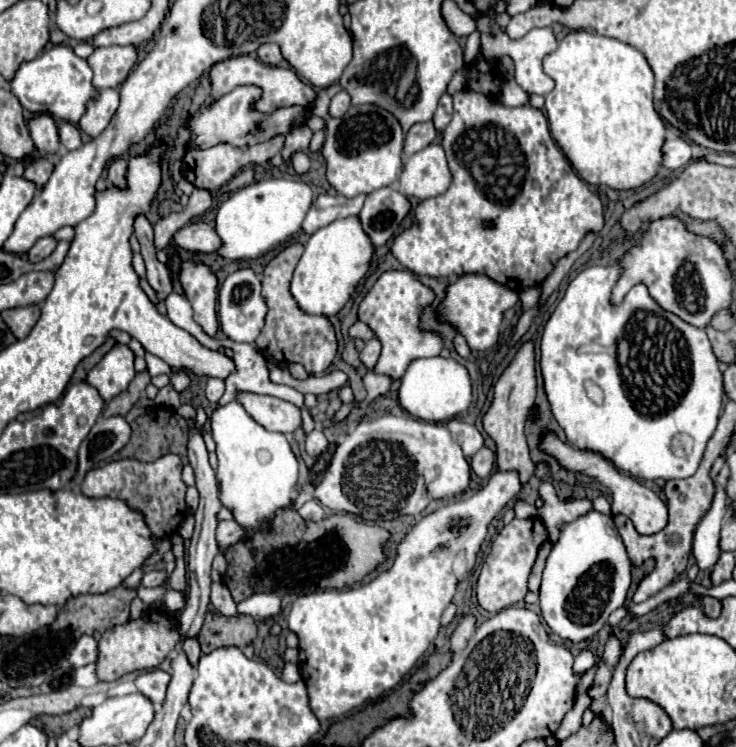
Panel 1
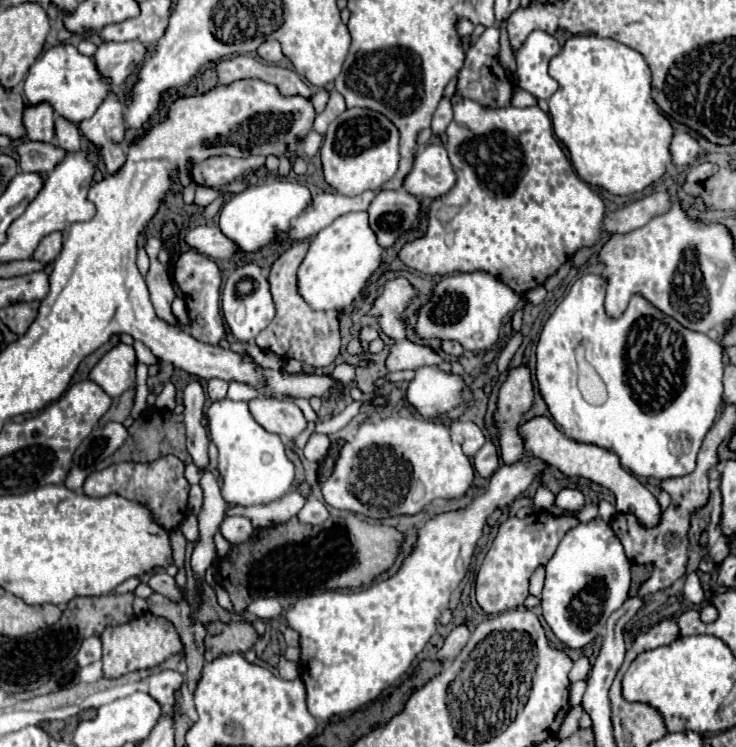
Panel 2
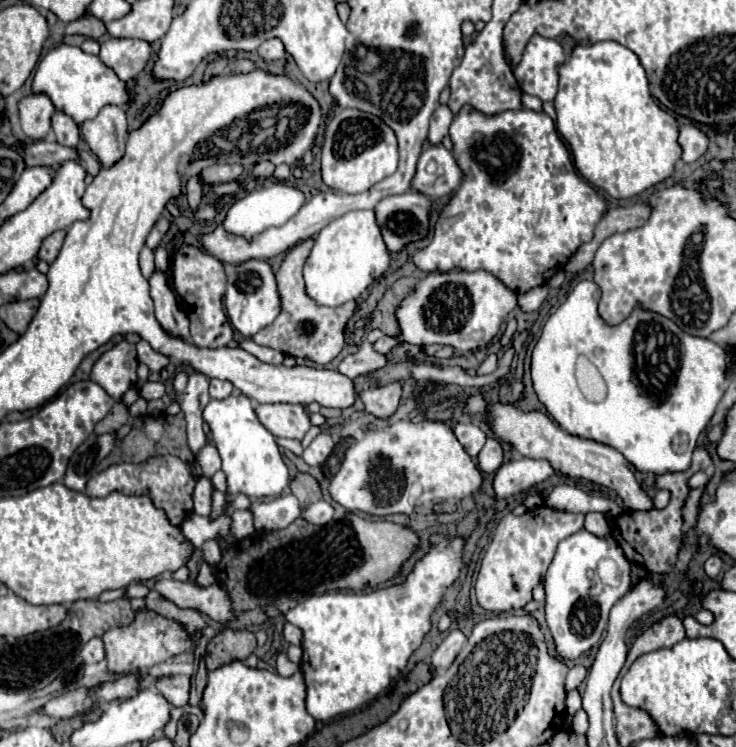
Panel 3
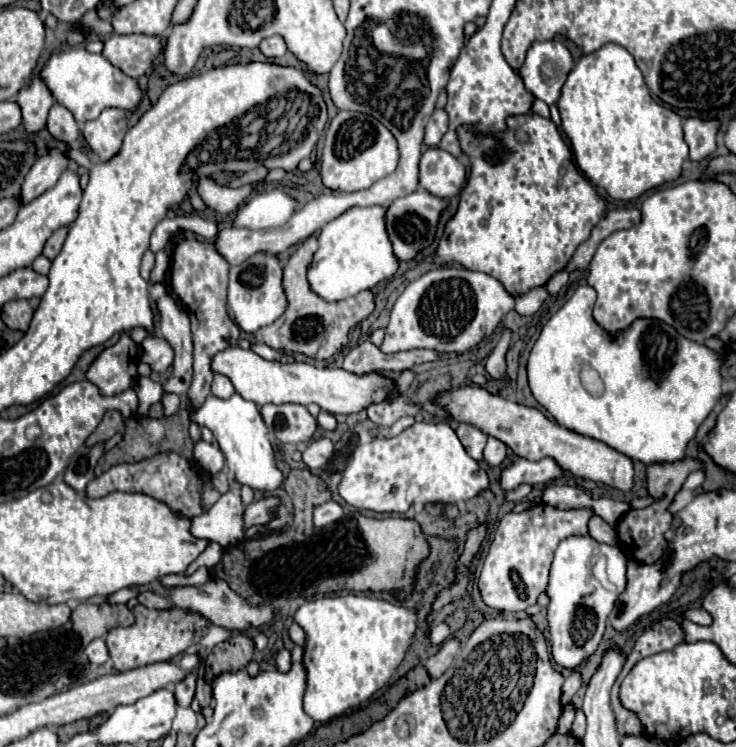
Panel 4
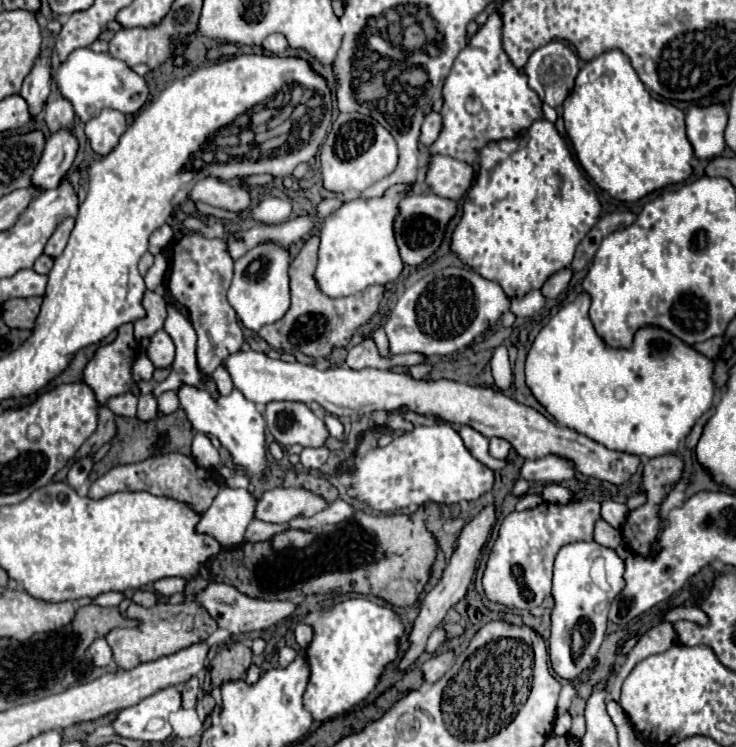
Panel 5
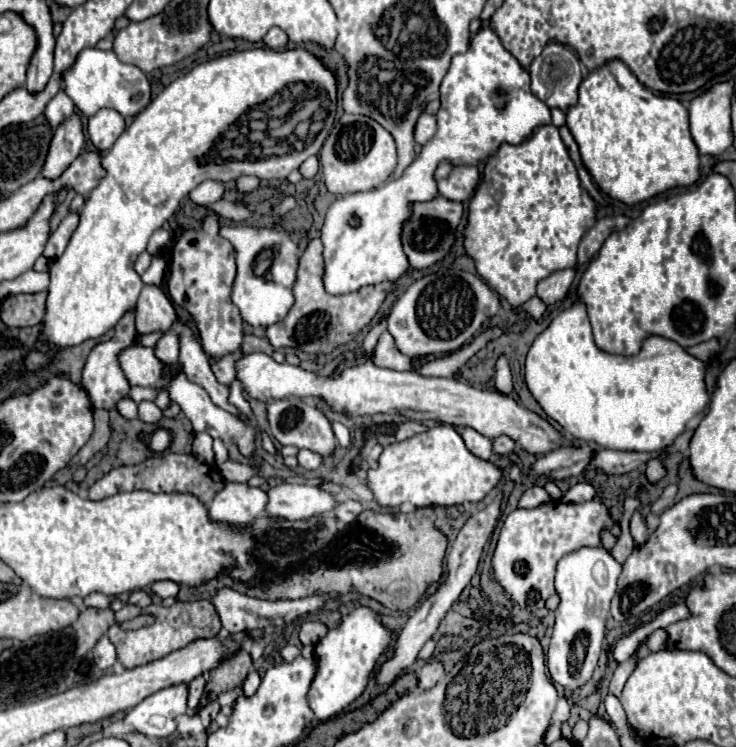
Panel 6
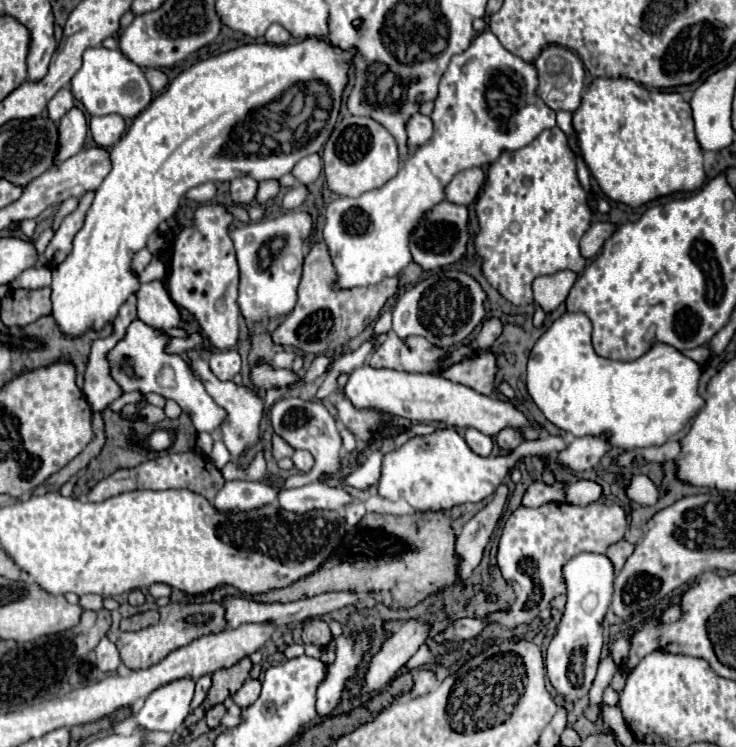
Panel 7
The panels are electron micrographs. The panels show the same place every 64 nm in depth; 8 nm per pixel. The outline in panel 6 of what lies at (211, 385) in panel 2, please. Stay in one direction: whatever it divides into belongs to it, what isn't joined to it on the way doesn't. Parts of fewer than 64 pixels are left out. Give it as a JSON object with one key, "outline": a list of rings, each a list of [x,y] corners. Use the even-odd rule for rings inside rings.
{"outline":[[[234,352],[232,356],[224,356],[224,360],[212,360],[212,372],[222,384],[230,384],[236,378],[236,360],[240,360],[240,352]]]}

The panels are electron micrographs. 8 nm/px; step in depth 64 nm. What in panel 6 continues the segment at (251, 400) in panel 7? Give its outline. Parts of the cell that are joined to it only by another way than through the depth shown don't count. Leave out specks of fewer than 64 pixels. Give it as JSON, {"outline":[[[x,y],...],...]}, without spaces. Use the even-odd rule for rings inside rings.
{"outline":[[[174,322],[172,330],[180,336],[180,364],[182,364],[182,370],[184,374],[188,376],[188,380],[200,384],[208,396],[212,398],[212,402],[236,416],[240,416],[242,420],[246,418],[244,414],[240,414],[240,410],[236,406],[232,406],[228,402],[228,396],[230,396],[230,388],[224,388],[224,384],[220,384],[214,376],[214,372],[210,370],[210,364],[208,364],[208,356],[204,356],[204,350],[200,348],[200,342],[194,340],[192,332],[188,326],[180,324],[180,322]]]}

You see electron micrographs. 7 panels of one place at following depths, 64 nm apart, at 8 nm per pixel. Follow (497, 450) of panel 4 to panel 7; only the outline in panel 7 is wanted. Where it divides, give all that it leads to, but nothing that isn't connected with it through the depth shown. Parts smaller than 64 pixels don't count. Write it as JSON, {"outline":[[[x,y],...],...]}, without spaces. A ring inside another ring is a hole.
{"outline":[[[502,428],[496,434],[496,442],[502,450],[514,450],[518,444],[524,442],[524,436],[520,436],[520,432],[516,432],[516,428]]]}

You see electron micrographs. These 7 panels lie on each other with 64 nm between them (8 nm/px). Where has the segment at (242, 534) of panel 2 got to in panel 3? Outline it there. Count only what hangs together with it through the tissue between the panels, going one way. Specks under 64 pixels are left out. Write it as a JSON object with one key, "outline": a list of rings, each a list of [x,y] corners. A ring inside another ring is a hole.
{"outline":[[[236,510],[232,520],[232,534],[236,534],[236,538],[244,540],[254,532],[254,514],[250,510]]]}

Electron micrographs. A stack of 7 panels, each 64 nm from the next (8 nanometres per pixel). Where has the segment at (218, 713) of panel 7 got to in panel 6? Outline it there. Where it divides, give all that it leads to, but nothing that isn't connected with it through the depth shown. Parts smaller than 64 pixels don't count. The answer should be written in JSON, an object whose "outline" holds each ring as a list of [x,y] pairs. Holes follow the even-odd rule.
{"outline":[[[208,702],[208,704],[200,710],[200,718],[202,718],[202,722],[204,722],[206,728],[210,726],[212,720],[216,720],[218,712],[220,712],[220,704],[218,704],[218,702]]]}

